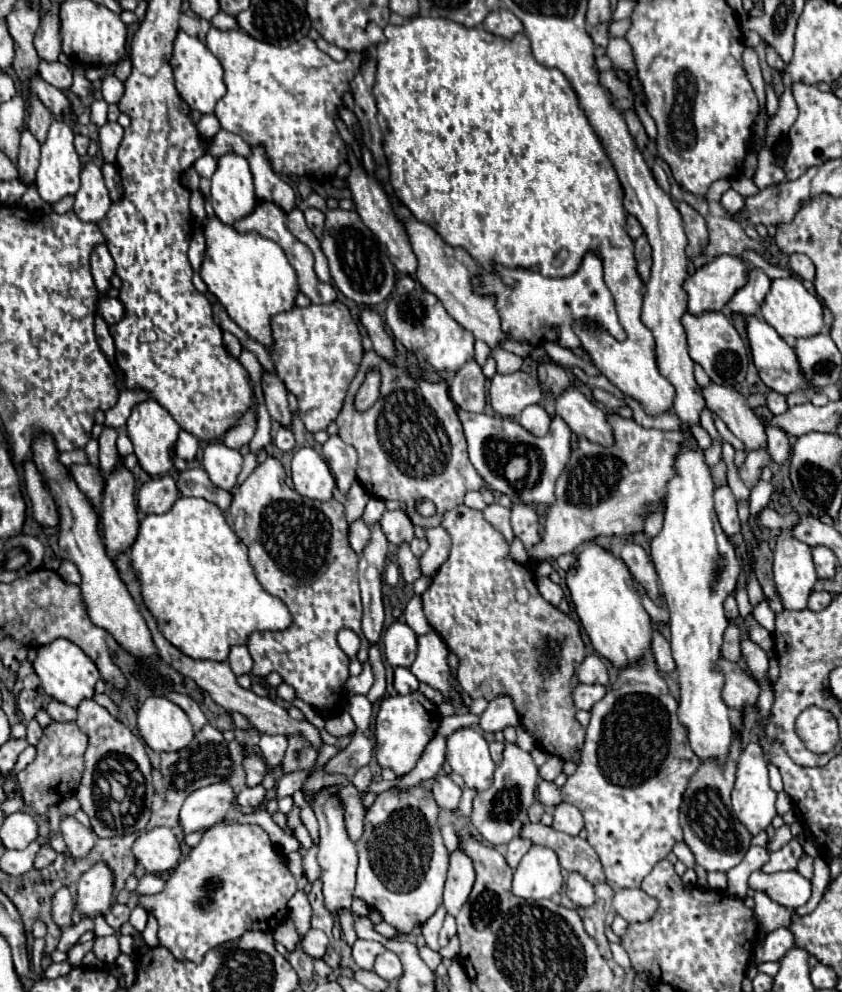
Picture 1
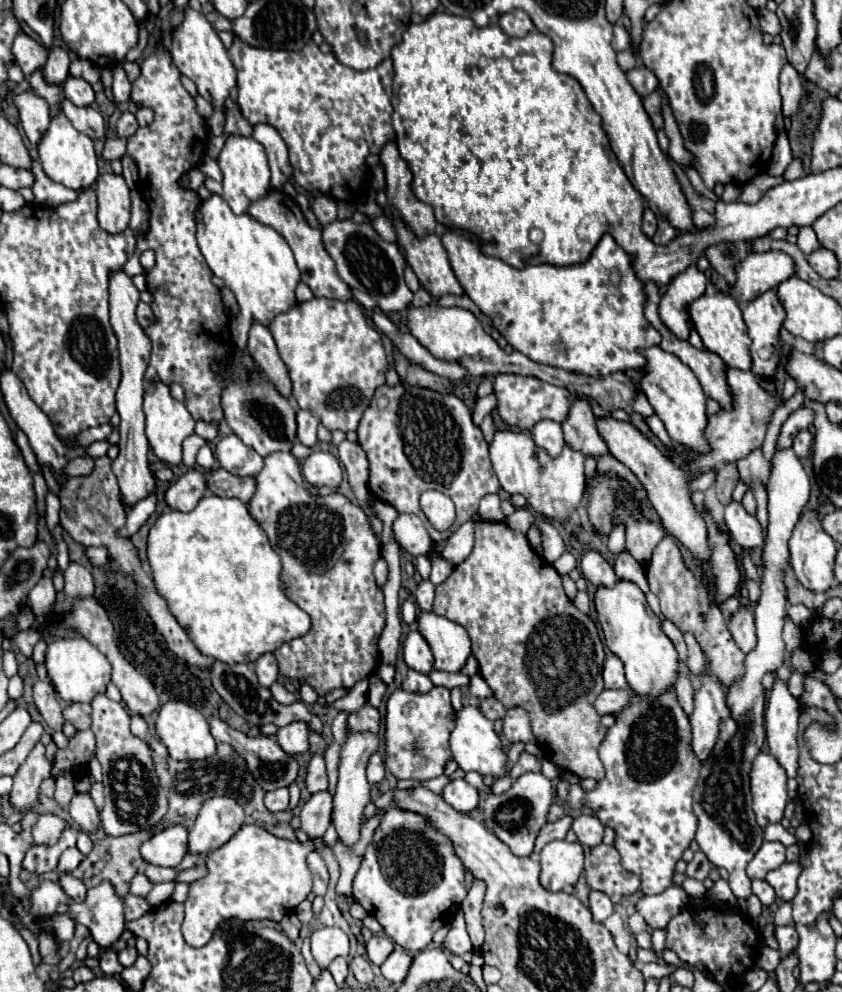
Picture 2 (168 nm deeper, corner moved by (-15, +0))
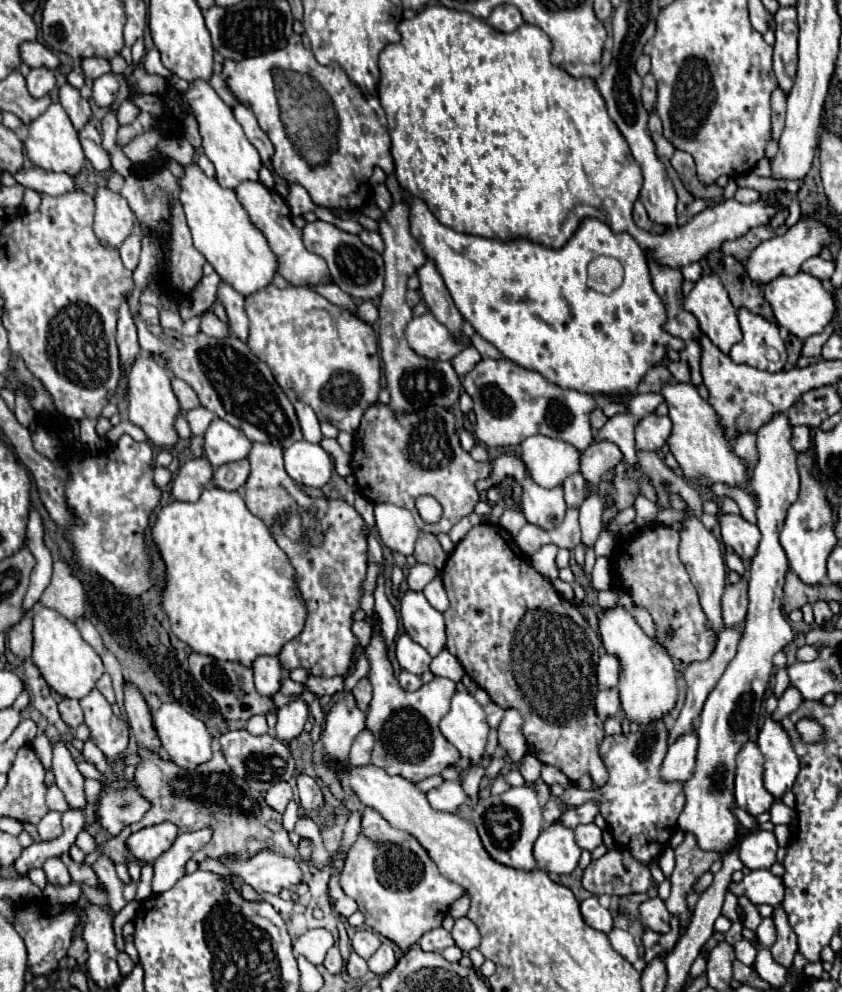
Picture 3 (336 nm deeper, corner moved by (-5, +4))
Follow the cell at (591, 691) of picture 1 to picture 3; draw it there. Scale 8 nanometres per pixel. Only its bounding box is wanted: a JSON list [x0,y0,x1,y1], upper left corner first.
[596,687,620,721]

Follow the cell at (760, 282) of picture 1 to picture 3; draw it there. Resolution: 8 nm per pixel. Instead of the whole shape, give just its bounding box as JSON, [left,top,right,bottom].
[728,309,786,371]

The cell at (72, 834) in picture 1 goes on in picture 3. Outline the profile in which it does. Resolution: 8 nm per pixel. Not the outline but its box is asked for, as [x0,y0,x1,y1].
[52,739,86,809]

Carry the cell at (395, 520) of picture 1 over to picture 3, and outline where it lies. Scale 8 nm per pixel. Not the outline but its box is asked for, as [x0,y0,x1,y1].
[374,503,420,555]

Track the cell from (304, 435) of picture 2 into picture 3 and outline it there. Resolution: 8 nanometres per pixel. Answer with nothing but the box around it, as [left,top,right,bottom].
[294,401,322,443]

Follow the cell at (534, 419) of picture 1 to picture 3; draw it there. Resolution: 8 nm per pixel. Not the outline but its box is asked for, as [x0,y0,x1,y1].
[520,435,580,489]

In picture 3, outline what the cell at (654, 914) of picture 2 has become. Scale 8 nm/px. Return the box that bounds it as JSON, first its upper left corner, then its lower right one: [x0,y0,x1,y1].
[640,897,672,933]

